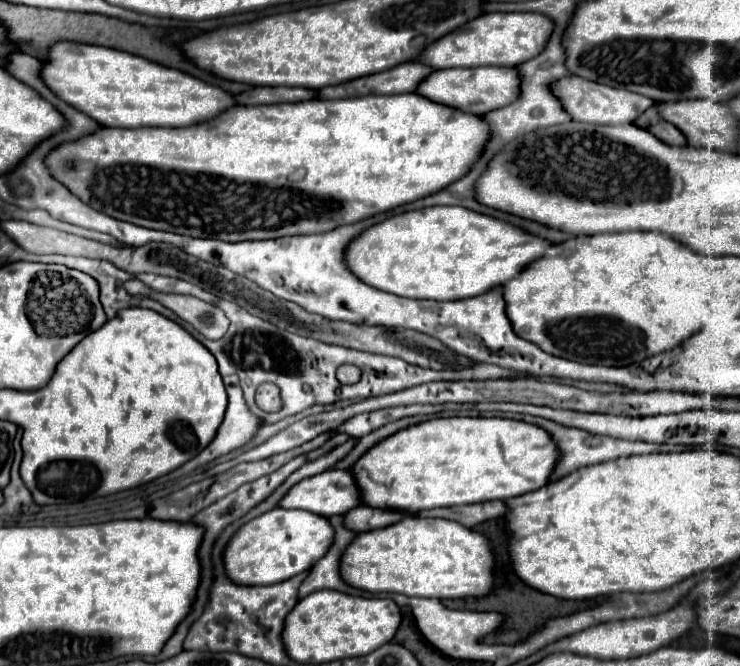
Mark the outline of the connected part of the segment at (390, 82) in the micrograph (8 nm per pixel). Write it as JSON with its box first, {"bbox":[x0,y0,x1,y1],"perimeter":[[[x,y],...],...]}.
{"bbox":[317,63,433,99],"perimeter":[[[421,63],[395,65],[381,73],[359,77],[341,85],[329,85],[317,89],[319,99],[345,99],[361,95],[393,95],[393,93],[411,93],[433,69]]]}

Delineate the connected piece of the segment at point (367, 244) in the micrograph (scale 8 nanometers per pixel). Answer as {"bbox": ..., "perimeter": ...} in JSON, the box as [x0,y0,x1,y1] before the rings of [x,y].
{"bbox":[345,207,551,301],"perimeter":[[[425,207],[393,215],[361,231],[361,235],[347,243],[345,265],[359,281],[381,291],[409,299],[453,301],[487,293],[493,289],[493,285],[503,285],[521,269],[525,269],[525,265],[533,263],[537,257],[543,257],[549,245],[551,243],[541,237],[533,237],[505,221],[475,213],[465,207]]]}

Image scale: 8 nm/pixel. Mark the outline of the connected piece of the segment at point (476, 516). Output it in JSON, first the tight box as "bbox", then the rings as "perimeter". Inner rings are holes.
{"bbox":[339,501,505,599],"perimeter":[[[485,501],[471,505],[455,505],[449,509],[429,509],[385,527],[365,531],[353,537],[339,561],[341,579],[369,593],[403,593],[415,597],[461,599],[483,597],[493,589],[493,553],[489,541],[471,529],[505,511],[503,501]],[[443,517],[443,519],[423,519]],[[451,519],[451,521],[449,521]],[[457,523],[461,525],[457,525]]]}

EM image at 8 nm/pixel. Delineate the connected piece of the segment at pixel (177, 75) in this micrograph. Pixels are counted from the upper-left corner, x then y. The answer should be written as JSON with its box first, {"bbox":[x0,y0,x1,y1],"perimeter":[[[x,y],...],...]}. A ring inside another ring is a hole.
{"bbox":[41,41,233,127],"perimeter":[[[57,41],[41,65],[43,83],[67,105],[89,115],[103,127],[189,127],[233,107],[233,97],[183,71],[153,65],[143,57],[115,49]]]}

